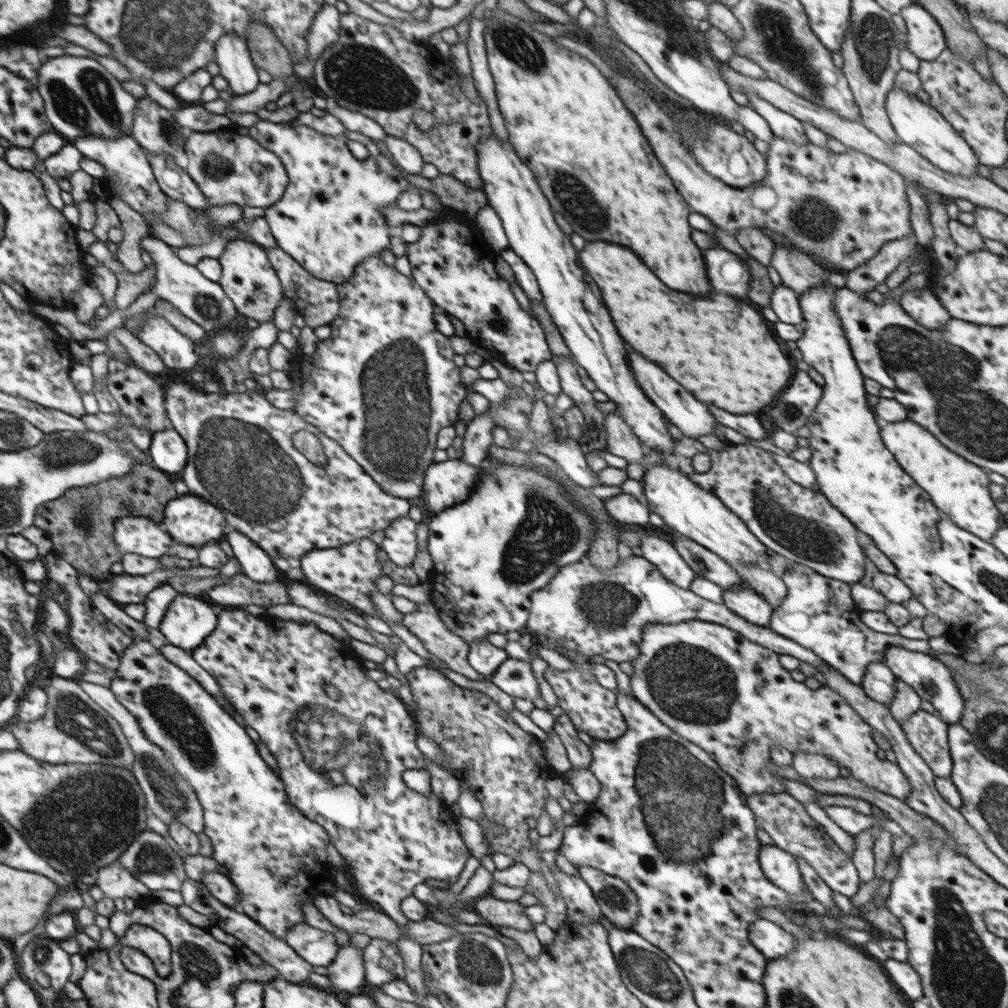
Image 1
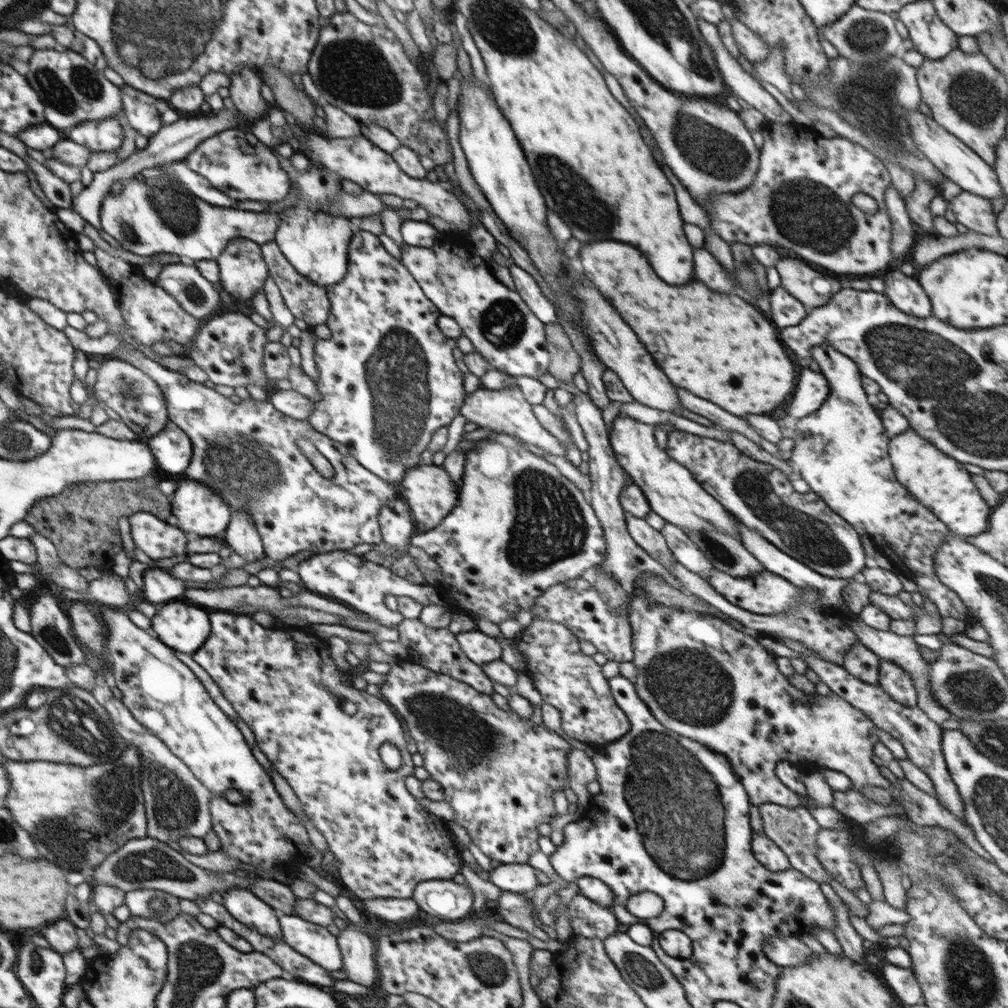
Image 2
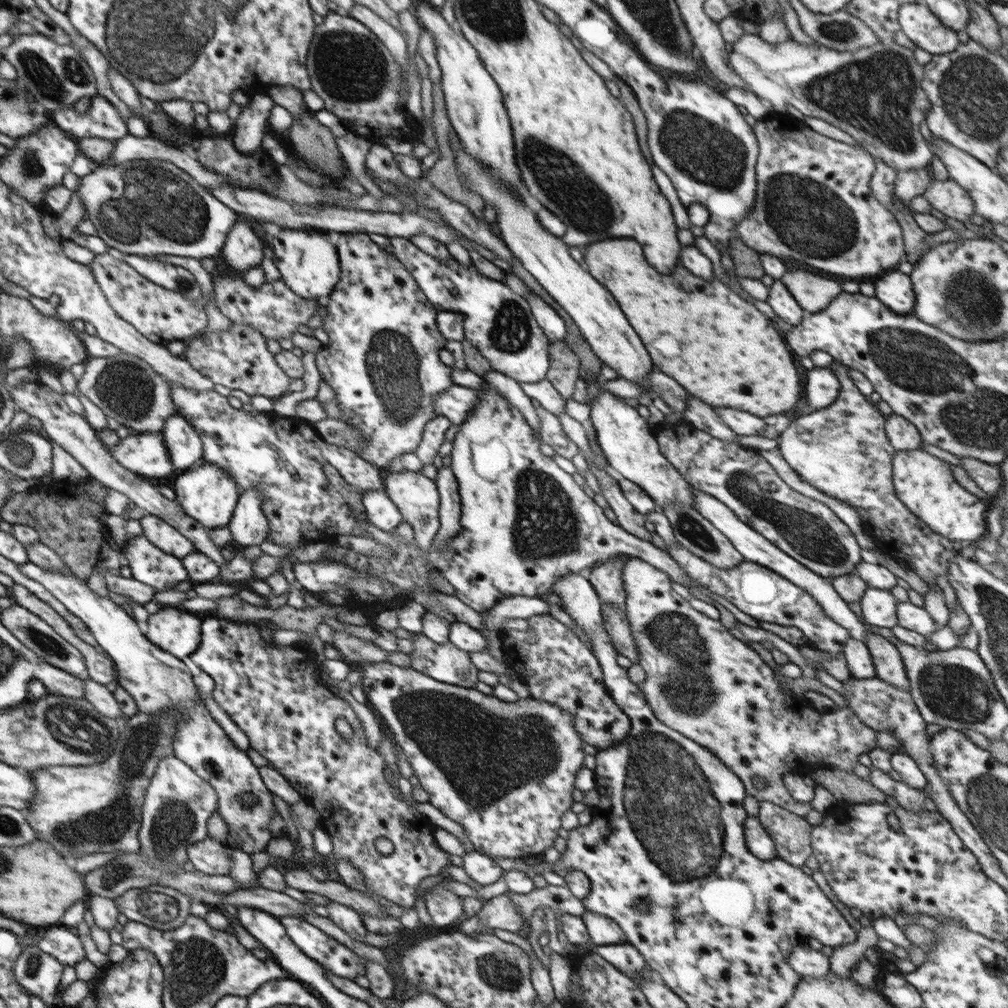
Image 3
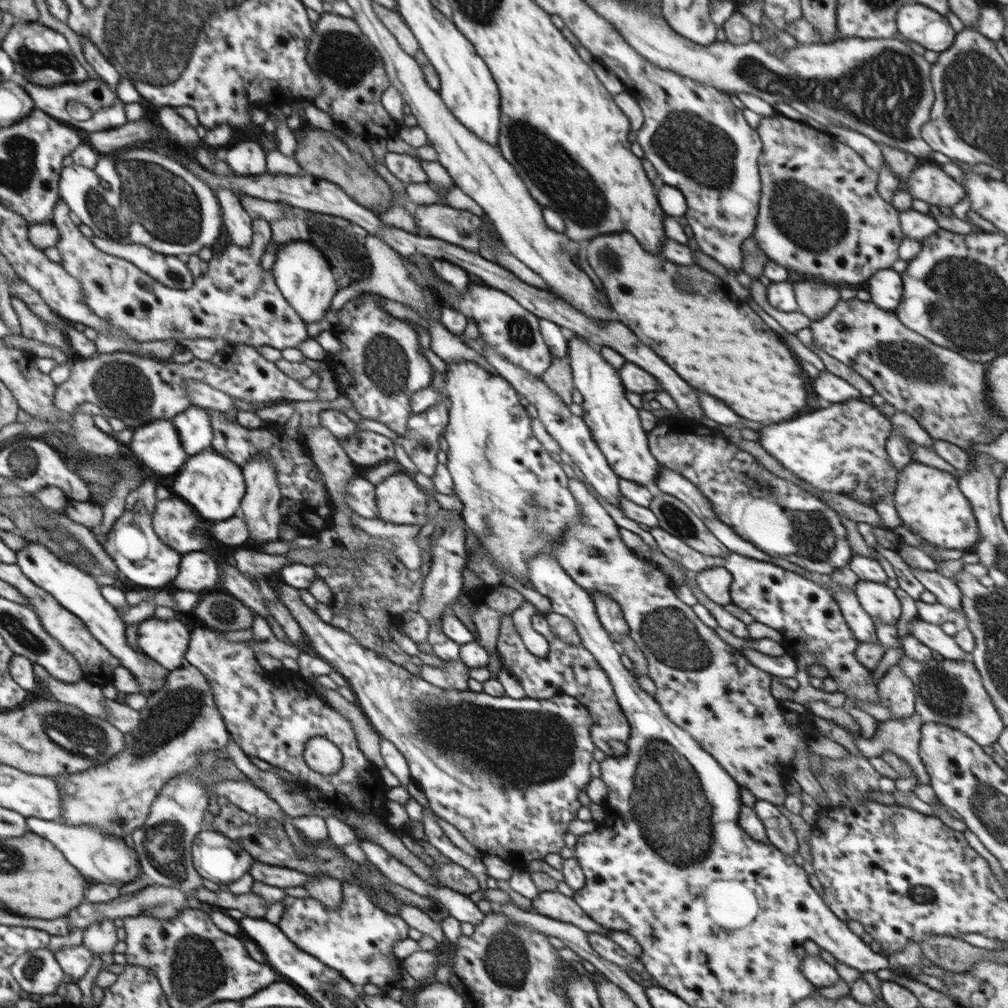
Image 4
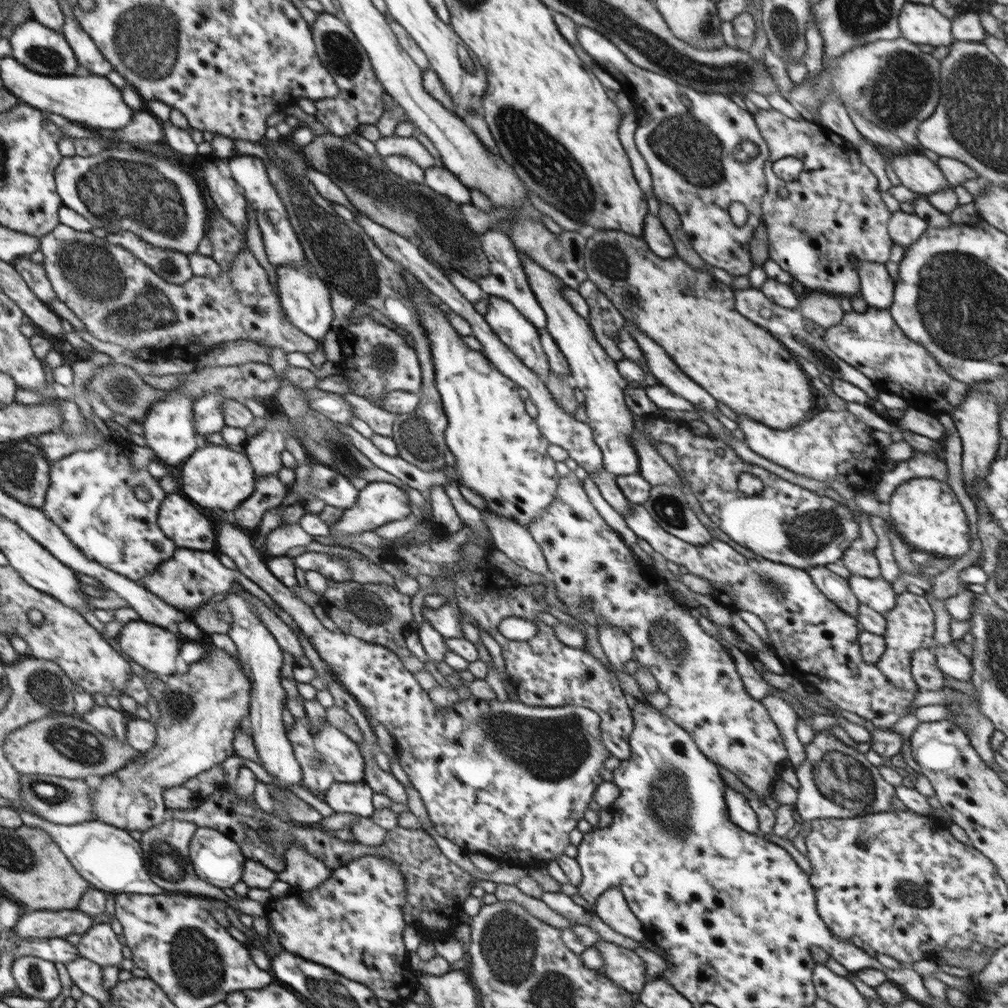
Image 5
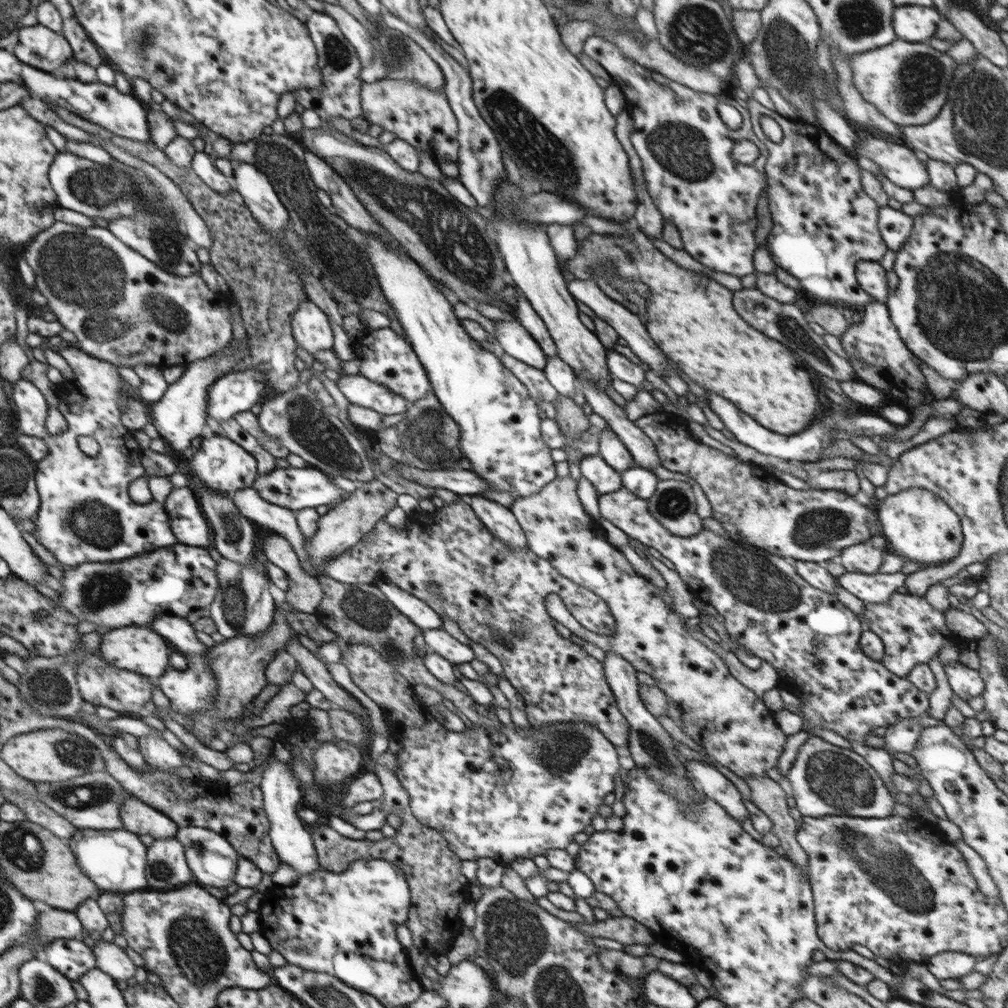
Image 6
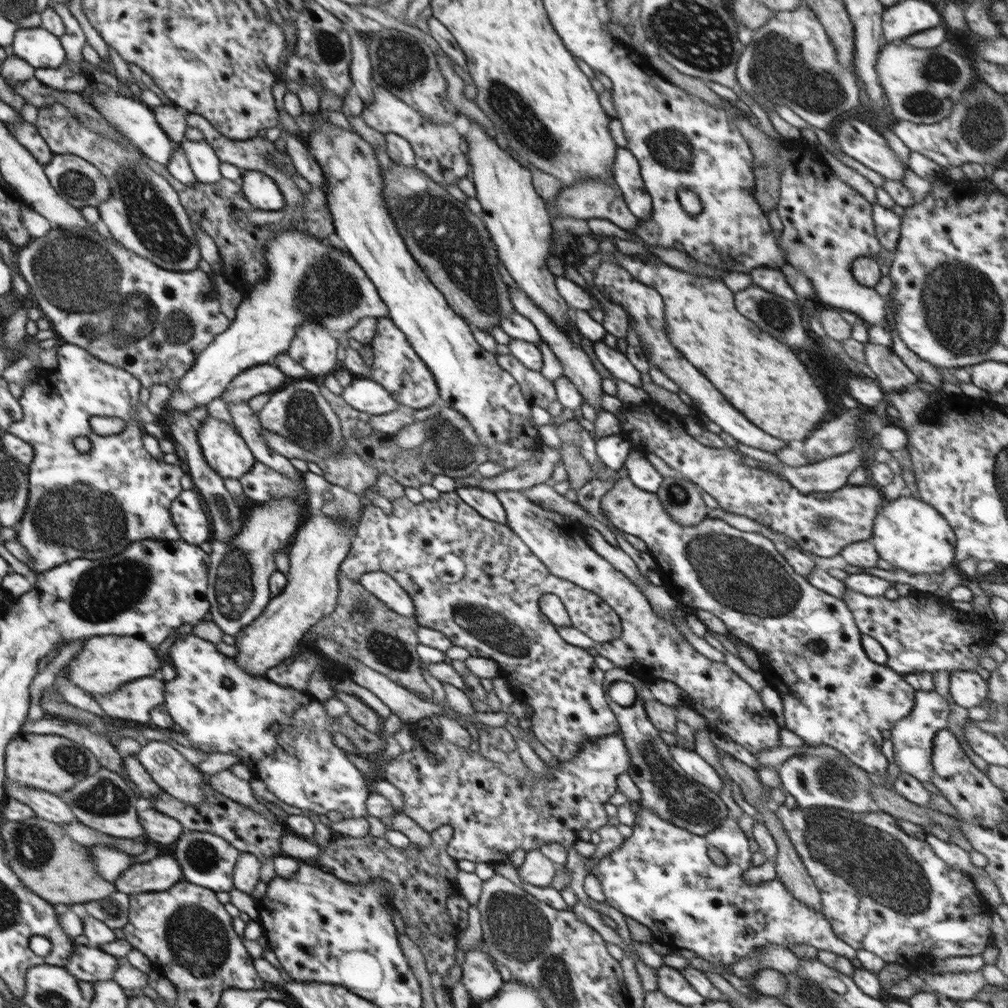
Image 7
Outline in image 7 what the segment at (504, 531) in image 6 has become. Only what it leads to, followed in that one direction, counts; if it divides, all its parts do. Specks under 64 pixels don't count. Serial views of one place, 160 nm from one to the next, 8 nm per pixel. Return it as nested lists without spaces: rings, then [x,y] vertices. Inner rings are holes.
[[[458,486],[455,490],[466,504],[469,504],[480,516],[500,524],[507,524],[504,507],[494,492],[473,486]]]

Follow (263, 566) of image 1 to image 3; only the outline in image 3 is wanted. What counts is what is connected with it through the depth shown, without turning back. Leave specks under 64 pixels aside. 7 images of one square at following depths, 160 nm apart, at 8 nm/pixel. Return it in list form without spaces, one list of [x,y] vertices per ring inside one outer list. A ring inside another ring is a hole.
[[[259,488],[244,490],[237,500],[228,523],[234,542],[241,548],[258,546],[267,540],[269,524],[262,510],[263,494]]]

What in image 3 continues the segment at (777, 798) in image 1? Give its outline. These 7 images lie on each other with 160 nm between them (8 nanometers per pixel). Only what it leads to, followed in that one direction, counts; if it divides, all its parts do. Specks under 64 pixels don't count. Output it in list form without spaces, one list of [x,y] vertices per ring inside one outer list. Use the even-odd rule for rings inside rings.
[[[760,802],[758,820],[770,834],[777,857],[792,866],[802,868],[813,855],[811,825],[804,817],[796,816],[776,804]]]

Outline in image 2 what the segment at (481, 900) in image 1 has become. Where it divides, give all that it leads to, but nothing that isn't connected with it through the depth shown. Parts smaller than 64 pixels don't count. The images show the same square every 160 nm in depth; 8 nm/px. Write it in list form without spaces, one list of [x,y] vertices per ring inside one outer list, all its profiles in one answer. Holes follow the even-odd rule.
[[[501,890],[501,895],[497,898],[496,916],[504,923],[530,933],[532,937],[548,941],[548,935],[534,922],[533,904],[528,901],[527,896]]]

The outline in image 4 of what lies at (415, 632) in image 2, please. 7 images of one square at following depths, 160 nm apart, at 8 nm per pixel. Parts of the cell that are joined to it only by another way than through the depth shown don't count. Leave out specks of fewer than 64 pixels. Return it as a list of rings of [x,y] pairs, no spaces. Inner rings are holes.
[[[461,659],[445,660],[445,666],[442,667],[423,663],[419,669],[419,676],[438,688],[453,691],[468,690],[468,679],[471,677],[469,667]]]

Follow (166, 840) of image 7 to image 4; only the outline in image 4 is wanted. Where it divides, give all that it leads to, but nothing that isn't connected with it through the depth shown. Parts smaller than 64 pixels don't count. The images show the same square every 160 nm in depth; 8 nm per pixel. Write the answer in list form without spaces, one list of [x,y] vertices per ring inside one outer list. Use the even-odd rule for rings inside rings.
[[[190,663],[169,671],[167,683],[160,690],[157,690],[154,694],[147,698],[146,706],[139,710],[139,713],[142,720],[139,722],[138,730],[132,734],[131,738],[128,734],[123,735],[124,748],[119,753],[116,753],[106,764],[104,764],[104,766],[88,768],[88,770],[78,772],[78,774],[61,774],[53,777],[54,781],[60,785],[60,789],[62,789],[62,818],[58,822],[64,822],[64,824],[68,824],[70,826],[90,825],[101,829],[102,832],[107,832],[112,836],[117,836],[118,838],[123,839],[123,836],[132,834],[136,829],[140,828],[142,824],[147,822],[148,816],[150,816],[150,808],[158,796],[160,796],[160,790],[164,788],[164,785],[168,784],[168,780],[172,780],[175,776],[184,773],[196,772],[197,760],[202,753],[205,753],[206,751],[224,751],[228,741],[231,739],[231,734],[226,728],[222,715],[216,708],[214,695],[211,687],[209,686],[209,682],[206,680],[206,677]]]

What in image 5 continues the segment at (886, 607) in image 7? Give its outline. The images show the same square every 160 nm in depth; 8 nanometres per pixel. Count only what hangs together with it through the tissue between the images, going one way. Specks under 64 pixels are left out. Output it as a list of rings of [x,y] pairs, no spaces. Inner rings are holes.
[[[906,591],[897,595],[895,607],[882,614],[882,616],[887,622],[887,629],[883,636],[887,647],[886,652],[875,665],[894,686],[908,692],[918,691],[918,686],[911,671],[911,656],[917,648],[934,648],[935,612],[926,596],[918,596]]]

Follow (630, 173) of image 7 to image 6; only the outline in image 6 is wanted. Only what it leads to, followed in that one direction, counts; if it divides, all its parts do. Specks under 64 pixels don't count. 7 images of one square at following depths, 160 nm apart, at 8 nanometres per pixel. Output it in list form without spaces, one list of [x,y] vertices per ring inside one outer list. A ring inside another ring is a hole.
[[[633,179],[637,194],[637,205],[634,219],[641,231],[649,238],[662,239],[663,216],[656,208],[648,191],[644,191]]]

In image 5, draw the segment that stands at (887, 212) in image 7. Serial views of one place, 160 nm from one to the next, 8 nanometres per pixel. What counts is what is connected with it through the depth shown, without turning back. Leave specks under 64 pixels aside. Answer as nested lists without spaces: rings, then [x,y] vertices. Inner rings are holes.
[[[899,210],[892,213],[887,227],[893,244],[906,248],[914,244],[929,226],[927,220],[916,216],[914,213]]]

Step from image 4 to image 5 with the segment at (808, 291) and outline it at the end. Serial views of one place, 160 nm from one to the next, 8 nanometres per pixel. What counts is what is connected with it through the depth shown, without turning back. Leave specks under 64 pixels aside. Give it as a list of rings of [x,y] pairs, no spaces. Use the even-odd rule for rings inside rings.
[[[812,292],[808,296],[800,296],[799,307],[805,320],[819,324],[825,330],[830,326],[836,326],[842,321],[845,313],[837,296],[830,296],[828,293]]]

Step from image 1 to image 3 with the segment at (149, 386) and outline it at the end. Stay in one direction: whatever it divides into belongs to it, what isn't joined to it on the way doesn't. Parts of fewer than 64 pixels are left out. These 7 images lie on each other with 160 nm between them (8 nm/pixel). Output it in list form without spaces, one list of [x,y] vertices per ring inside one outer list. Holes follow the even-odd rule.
[[[121,353],[116,356],[109,356],[108,358],[89,358],[84,366],[85,372],[81,380],[77,381],[76,393],[80,392],[86,395],[98,408],[103,410],[105,416],[110,416],[110,418],[117,420],[119,424],[124,424],[132,433],[161,432],[167,417],[175,414],[175,404],[166,402],[166,398],[158,402],[158,394],[152,392],[152,388],[146,391],[148,404],[144,404],[144,381],[146,377],[144,360],[136,355]]]

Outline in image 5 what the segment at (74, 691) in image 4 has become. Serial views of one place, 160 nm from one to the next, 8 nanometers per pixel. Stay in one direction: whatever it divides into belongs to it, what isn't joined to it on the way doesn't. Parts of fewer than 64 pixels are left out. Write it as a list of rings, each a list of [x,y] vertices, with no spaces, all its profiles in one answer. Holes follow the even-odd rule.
[[[94,703],[88,712],[83,712],[79,716],[108,738],[118,739],[120,742],[128,743],[125,735],[127,731],[126,715],[122,710],[117,711],[109,705],[100,706]]]

